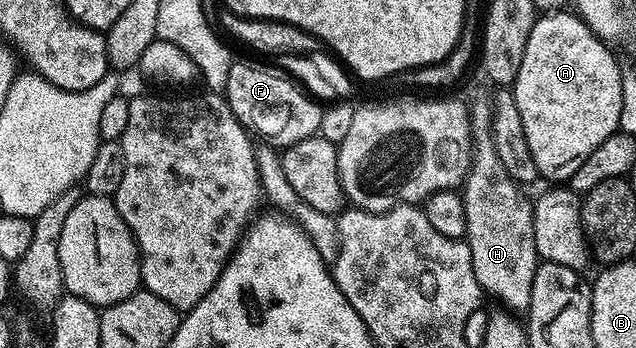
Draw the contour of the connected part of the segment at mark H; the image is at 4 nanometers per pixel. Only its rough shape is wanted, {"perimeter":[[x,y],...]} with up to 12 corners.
{"perimeter":[[492,104],[469,107],[461,184],[473,273],[526,312],[540,265],[532,200],[491,136]]}

